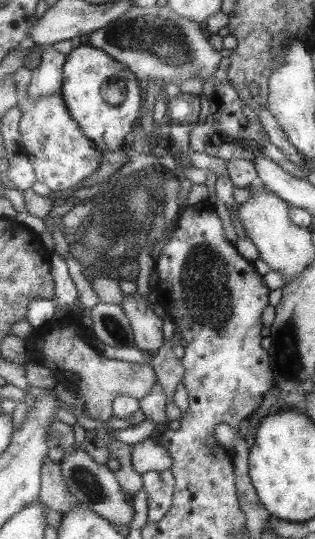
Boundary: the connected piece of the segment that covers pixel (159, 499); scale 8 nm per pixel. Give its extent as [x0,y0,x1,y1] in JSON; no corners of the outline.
[140,470,174,522]

